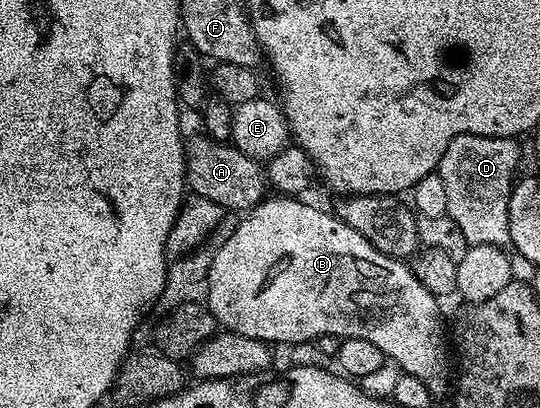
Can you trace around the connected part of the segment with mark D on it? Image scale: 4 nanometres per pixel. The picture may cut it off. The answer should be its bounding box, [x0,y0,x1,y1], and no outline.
[437,135,519,245]

